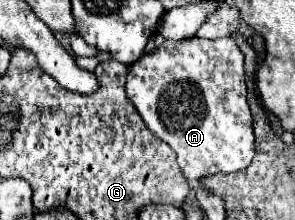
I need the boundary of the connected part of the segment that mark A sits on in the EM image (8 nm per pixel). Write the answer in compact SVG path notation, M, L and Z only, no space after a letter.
M200 37L164 41L158 49L130 65L126 95L144 119L146 127L174 149L178 165L188 177L188 181L198 181L216 173L232 173L252 163L256 147L252 131L252 113L246 99L244 55L230 37L214 41Z

